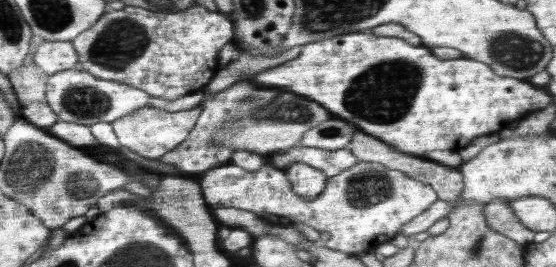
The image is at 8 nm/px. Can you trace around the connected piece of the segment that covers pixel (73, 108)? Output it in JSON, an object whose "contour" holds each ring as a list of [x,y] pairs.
{"contour":[[[74,67],[64,70],[47,79],[46,103],[54,110],[58,119],[65,122],[74,122],[78,125],[91,126],[98,121],[112,123],[117,119],[122,119],[142,107],[156,107],[162,111],[184,111],[198,106],[202,101],[202,95],[199,92],[183,95],[180,99],[166,101],[166,99],[149,96],[145,91],[118,83],[118,81],[108,81],[100,77],[94,77],[81,69]]]}

